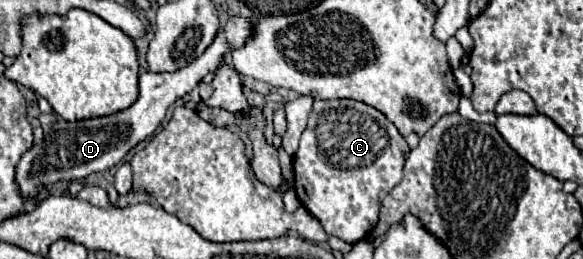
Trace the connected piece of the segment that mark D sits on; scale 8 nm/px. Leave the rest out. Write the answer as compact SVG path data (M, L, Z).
M234 17L228 21L224 33L216 35L214 43L188 67L174 71L174 73L142 73L140 75L140 95L134 105L130 105L124 111L118 111L114 115L106 117L94 117L94 119L82 119L82 121L64 121L56 119L56 123L50 127L50 131L44 135L42 143L34 143L16 165L16 185L20 187L20 193L28 201L36 201L36 195L56 183L56 181L72 181L72 179L84 179L90 173L106 171L114 165L118 165L124 155L150 137L154 129L160 125L160 121L166 115L166 109L184 93L190 93L204 75L216 69L216 65L222 61L226 51L232 51L236 47L242 47L246 39L252 35L252 19Z

